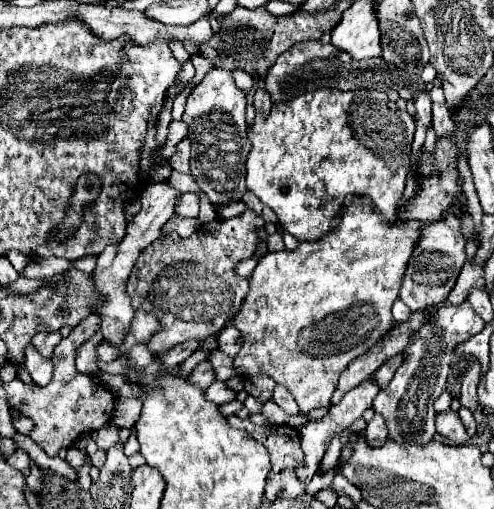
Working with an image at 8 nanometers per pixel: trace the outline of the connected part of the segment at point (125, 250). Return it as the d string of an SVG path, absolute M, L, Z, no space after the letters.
M158 182L158 184L148 184L144 194L142 194L142 210L140 214L134 216L134 220L128 224L126 228L126 236L120 244L114 246L106 246L104 252L98 256L96 268L90 274L92 282L94 282L94 292L100 294L104 298L102 306L96 310L96 314L100 314L100 332L104 334L104 338L108 338L108 342L112 346L120 346L126 338L126 332L130 328L130 322L134 318L134 308L130 304L130 298L126 294L126 282L130 278L132 266L136 262L136 258L140 256L140 252L146 250L148 244L156 242L162 234L162 226L168 222L168 218L174 214L174 202L176 196L180 196L180 192L176 192L168 182Z

